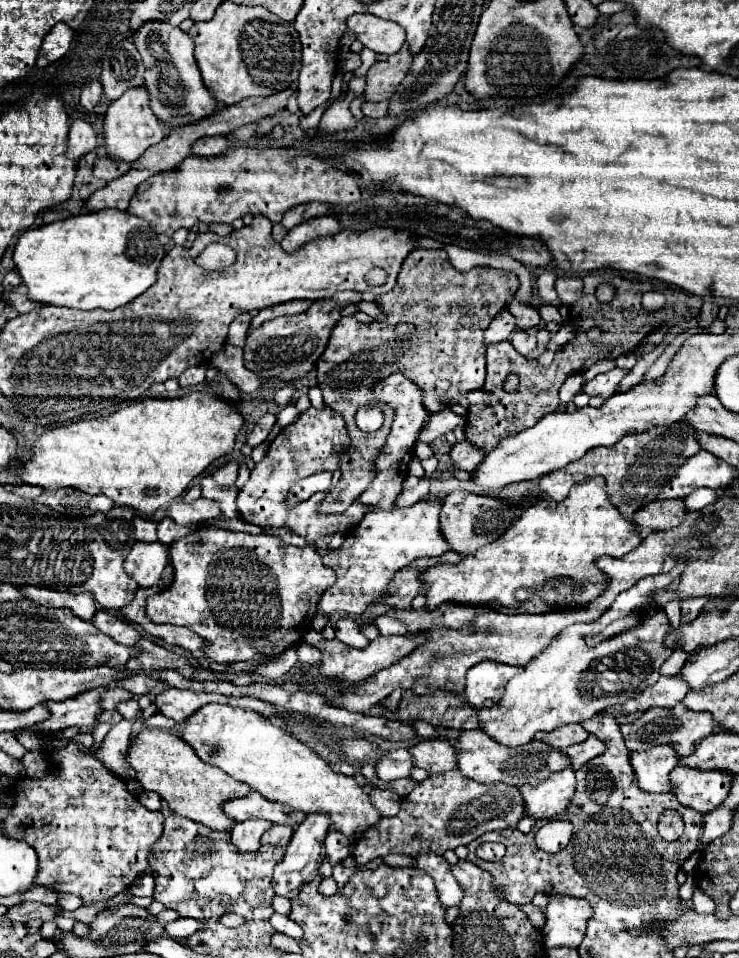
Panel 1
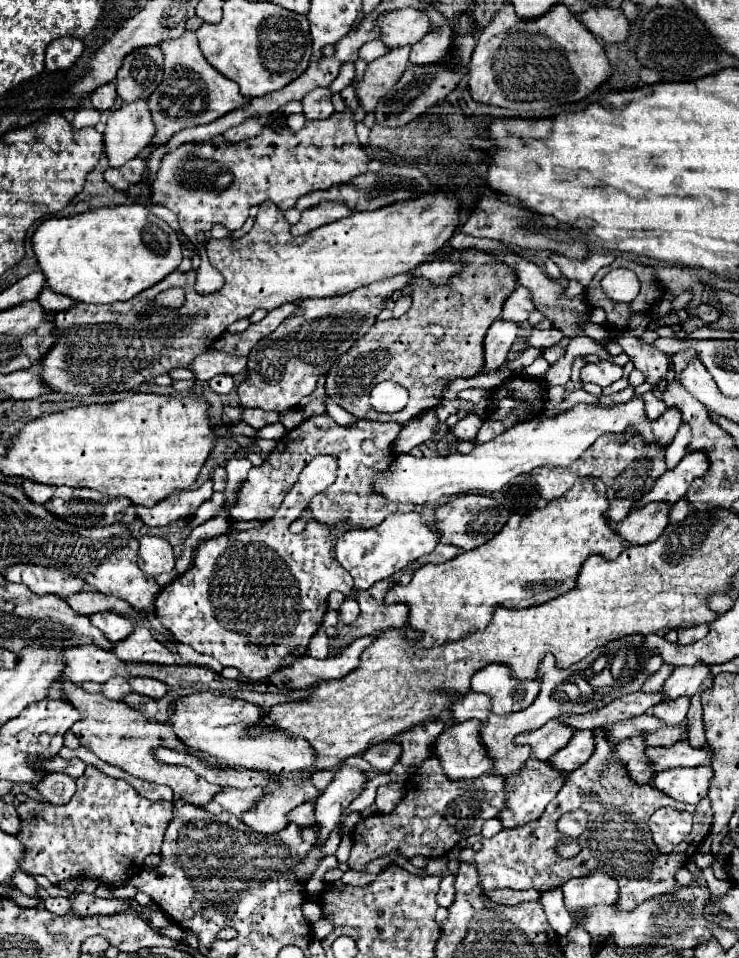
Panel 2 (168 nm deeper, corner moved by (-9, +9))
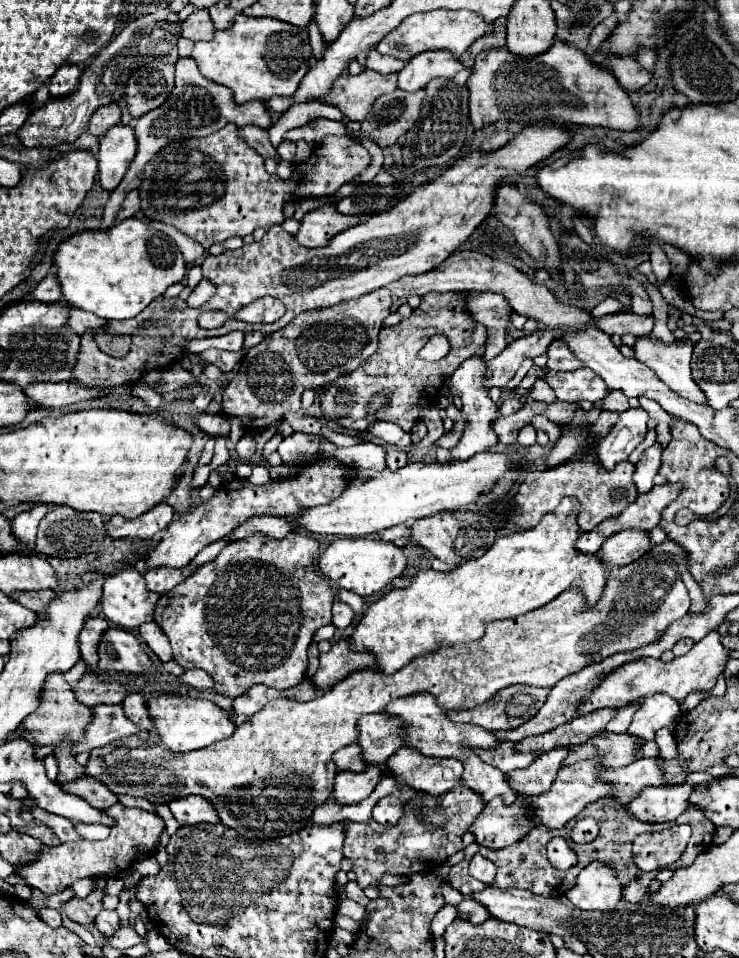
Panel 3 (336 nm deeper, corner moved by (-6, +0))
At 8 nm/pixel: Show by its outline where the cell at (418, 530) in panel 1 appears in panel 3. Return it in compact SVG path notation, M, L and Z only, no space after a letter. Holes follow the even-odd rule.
M336 538L318 558L318 568L326 574L338 588L350 590L358 596L372 596L384 592L384 588L398 578L408 564L408 556L404 548L384 542L384 540L368 540L368 538Z

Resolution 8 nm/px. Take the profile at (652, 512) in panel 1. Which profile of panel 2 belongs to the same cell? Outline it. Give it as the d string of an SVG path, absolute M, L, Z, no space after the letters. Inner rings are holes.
M649 503L641 509L633 509L623 521L615 525L615 533L627 541L629 545L645 545L663 533L669 525L669 509L667 503Z

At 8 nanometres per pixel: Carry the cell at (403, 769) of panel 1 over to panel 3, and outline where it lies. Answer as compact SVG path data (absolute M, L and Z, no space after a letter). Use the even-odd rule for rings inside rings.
M350 744L342 750L338 750L338 754L334 754L334 762L336 762L338 770L350 770L350 772L366 770L366 760L364 760L362 748L358 744Z

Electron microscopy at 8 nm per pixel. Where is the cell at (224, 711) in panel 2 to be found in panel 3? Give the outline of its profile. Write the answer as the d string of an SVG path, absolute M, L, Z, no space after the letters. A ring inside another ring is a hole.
M162 694L162 696L148 696L150 702L150 716L154 718L156 730L162 738L162 742L172 750L172 752L190 752L208 746L212 740L224 740L236 730L236 722L232 722L230 714L216 706L210 700L202 698L190 698L190 696L172 696L172 694Z

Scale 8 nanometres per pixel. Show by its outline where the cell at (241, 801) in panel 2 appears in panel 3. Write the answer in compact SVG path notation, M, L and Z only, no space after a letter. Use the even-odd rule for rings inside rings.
M194 794L172 800L170 810L180 826L192 826L192 824L200 824L200 822L206 822L206 824L220 822L216 806L210 800L206 800L202 796L194 796Z

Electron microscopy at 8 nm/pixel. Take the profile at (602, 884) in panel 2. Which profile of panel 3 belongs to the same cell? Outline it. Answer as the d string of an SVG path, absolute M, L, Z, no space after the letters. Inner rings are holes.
M592 862L580 872L576 886L566 892L566 898L580 910L608 912L622 900L620 888L614 870L608 864Z

